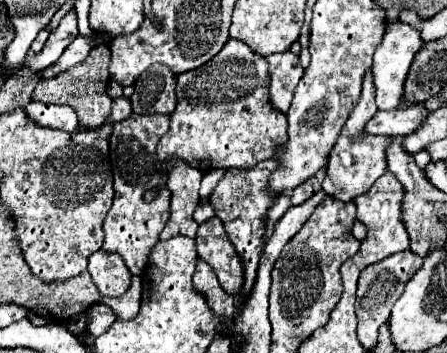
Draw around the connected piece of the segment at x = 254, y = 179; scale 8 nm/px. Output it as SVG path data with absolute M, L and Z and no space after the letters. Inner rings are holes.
M261 161L249 169L227 169L227 173L221 177L215 191L209 197L209 203L215 209L215 215L225 225L229 241L233 241L237 253L243 259L245 285L243 285L241 299L253 287L253 281L257 277L257 265L259 265L259 257L261 257L261 241L265 239L265 225L269 219L267 213L277 201L277 197L269 197L269 193L265 193L265 185L269 185L267 183L269 173L273 173L273 169L277 169L275 161Z

